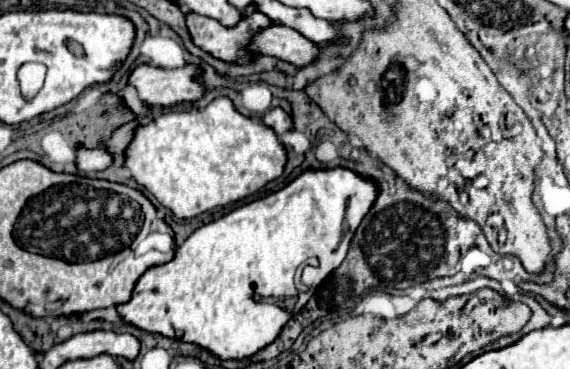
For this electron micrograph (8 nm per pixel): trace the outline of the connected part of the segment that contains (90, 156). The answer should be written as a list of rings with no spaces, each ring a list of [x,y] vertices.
[[[75,143],[75,163],[79,171],[105,171],[113,165],[113,153],[101,145],[101,147],[85,147],[81,143]]]

